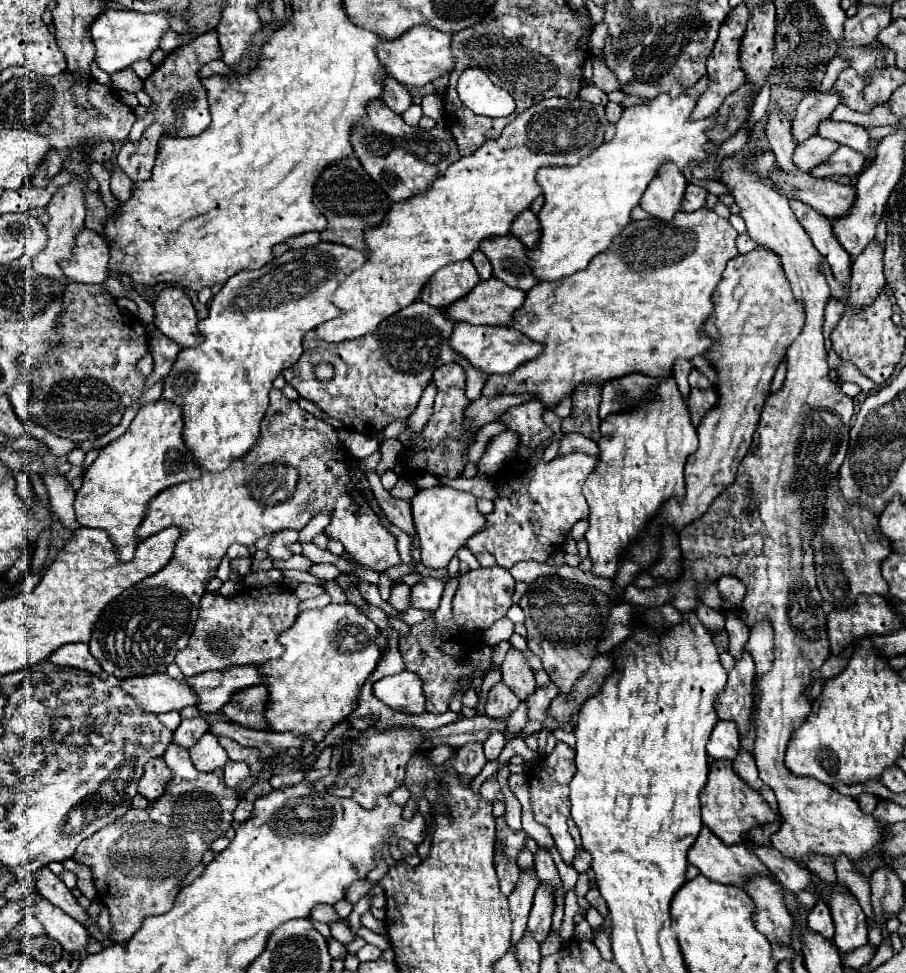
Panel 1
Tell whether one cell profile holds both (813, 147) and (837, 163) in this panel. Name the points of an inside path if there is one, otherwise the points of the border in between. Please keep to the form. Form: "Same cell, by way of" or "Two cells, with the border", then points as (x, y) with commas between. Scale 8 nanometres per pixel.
Two cells, with the border (810, 173), (812, 168), (826, 162), (841, 145)

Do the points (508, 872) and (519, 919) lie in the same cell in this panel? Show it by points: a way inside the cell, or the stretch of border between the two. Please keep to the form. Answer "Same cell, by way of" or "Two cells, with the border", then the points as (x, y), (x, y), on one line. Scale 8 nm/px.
Two cells, with the border (507, 897), (510, 896), (510, 894), (514, 891), (514, 888), (516, 888), (516, 884), (519, 882), (521, 872)

